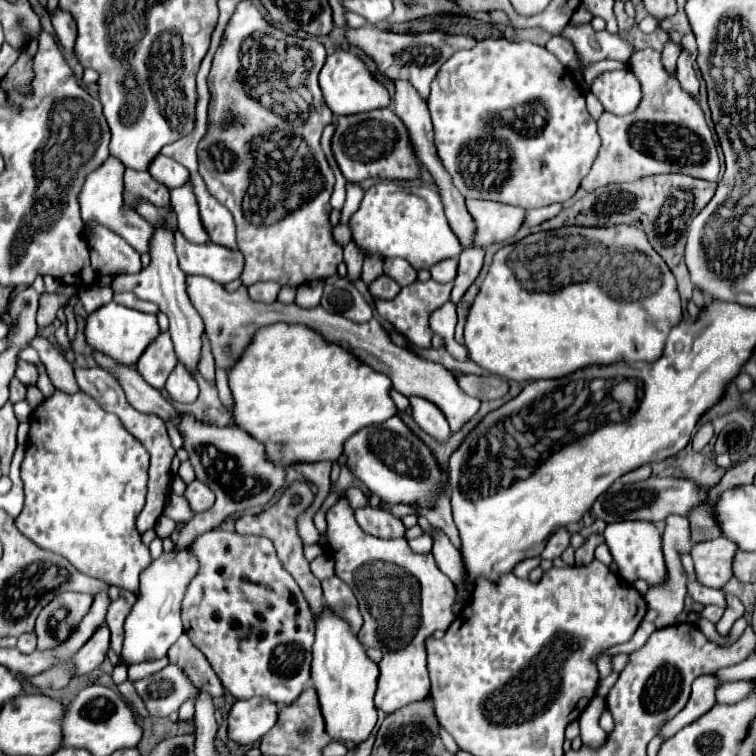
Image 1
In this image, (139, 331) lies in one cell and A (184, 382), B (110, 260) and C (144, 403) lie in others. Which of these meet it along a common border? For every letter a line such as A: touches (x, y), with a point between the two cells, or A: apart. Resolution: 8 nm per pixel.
A: apart
B: apart
C: touches (114, 357)

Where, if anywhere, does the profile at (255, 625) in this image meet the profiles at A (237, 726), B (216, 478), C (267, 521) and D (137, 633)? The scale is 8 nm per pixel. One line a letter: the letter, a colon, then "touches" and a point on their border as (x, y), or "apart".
A: touches (262, 697)
B: touches (202, 533)
C: touches (281, 564)
D: touches (187, 587)

